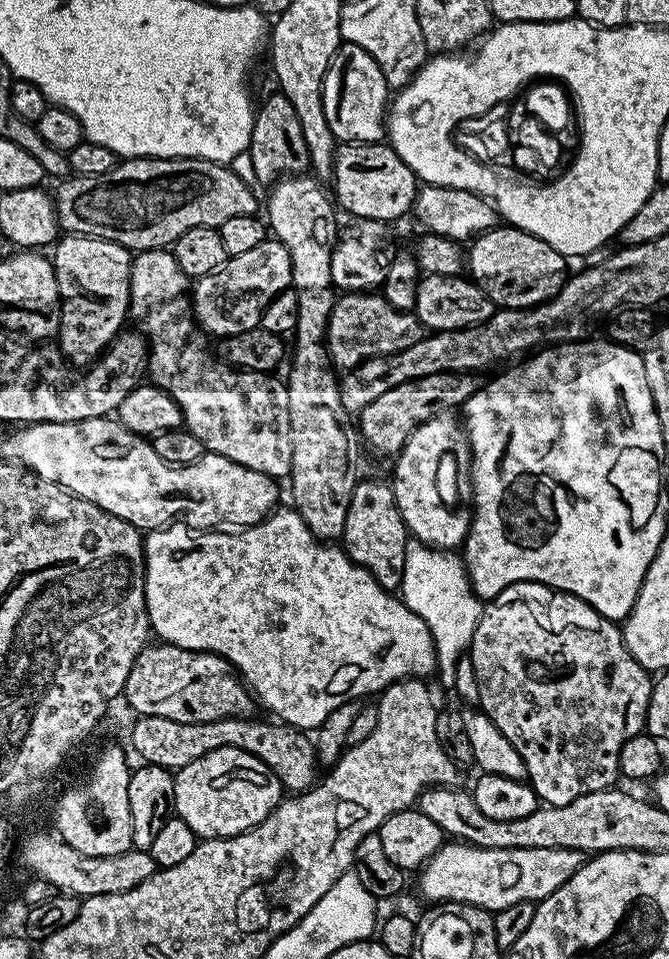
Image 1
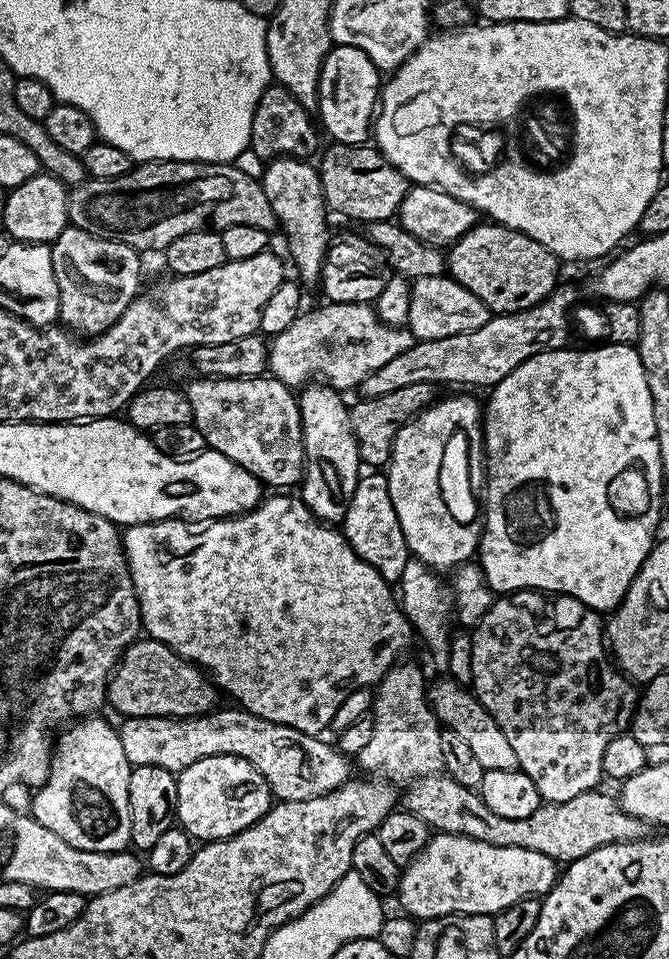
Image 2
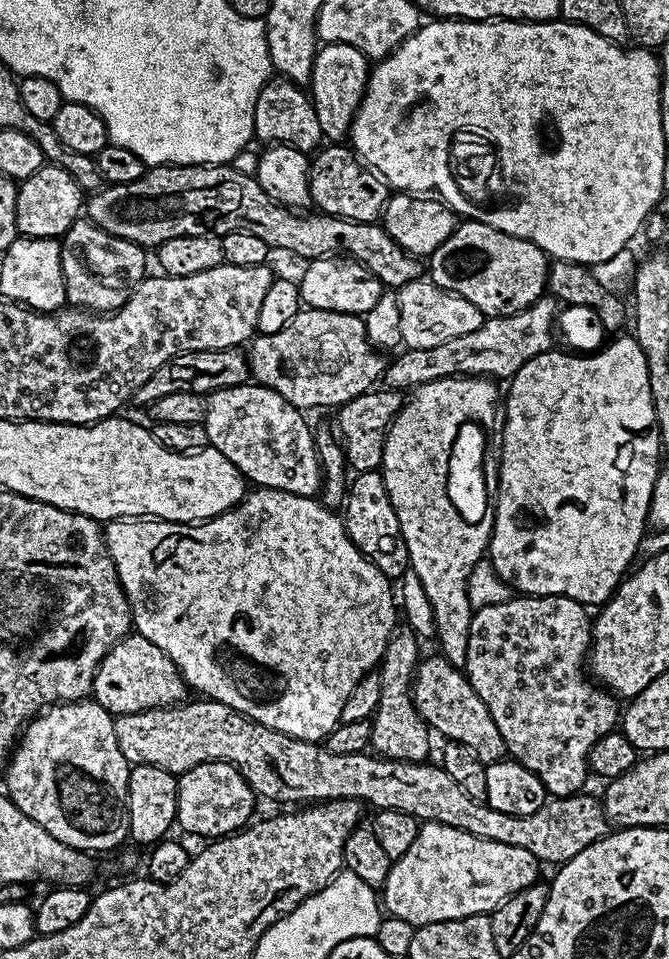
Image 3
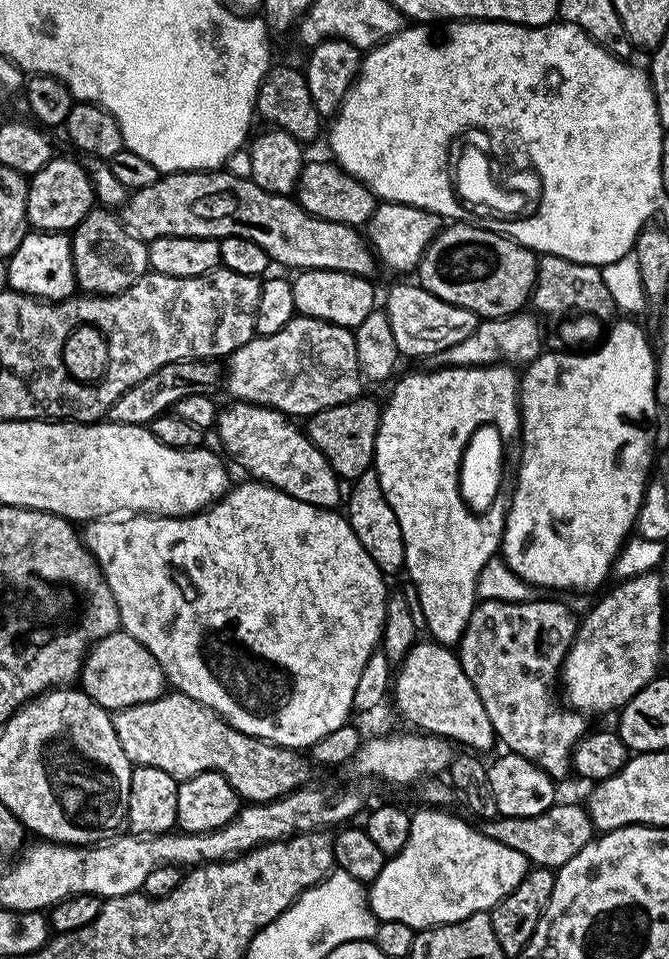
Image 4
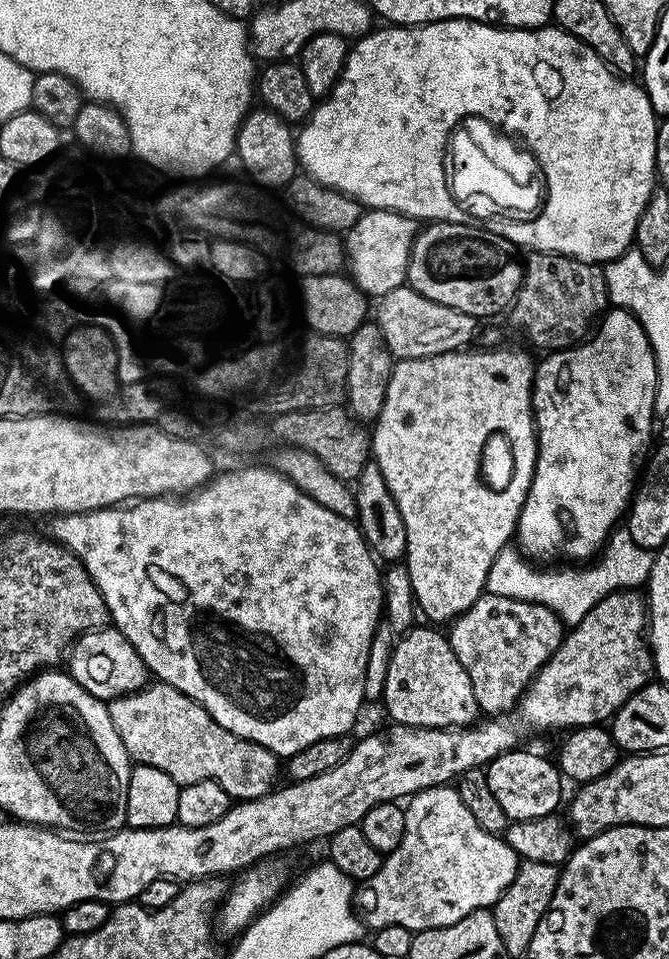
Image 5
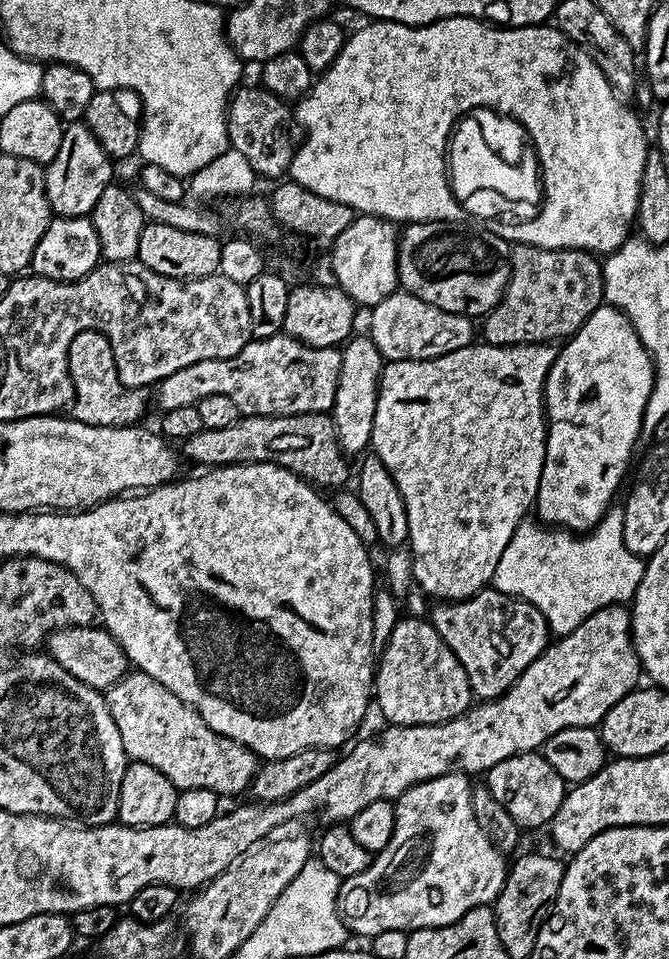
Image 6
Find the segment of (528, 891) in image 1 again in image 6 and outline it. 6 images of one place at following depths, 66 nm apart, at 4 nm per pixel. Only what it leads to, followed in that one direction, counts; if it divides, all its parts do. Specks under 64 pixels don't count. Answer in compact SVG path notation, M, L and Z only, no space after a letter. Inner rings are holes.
M459 772L424 780L407 788L395 801L394 834L390 842L372 858L372 865L362 874L347 877L340 885L339 905L349 933L365 938L382 934L382 930L408 932L418 928L437 928L458 922L471 908L483 908L495 901L502 890L506 860L478 826L472 809L473 785Z

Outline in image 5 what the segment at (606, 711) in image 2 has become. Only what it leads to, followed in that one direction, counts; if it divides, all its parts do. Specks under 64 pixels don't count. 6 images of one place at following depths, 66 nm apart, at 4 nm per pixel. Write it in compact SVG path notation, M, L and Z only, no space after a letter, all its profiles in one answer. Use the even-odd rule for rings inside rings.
M485 594L470 610L451 621L446 635L458 662L462 662L462 670L470 674L470 686L474 686L481 713L508 714L540 672L540 665L558 650L566 635L566 625L556 619L554 610L541 604Z

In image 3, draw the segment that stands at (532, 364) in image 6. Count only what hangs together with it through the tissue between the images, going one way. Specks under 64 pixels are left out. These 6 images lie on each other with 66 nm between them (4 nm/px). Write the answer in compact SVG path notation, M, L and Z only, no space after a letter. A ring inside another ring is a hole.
M451 376L434 382L426 382L405 399L400 413L392 419L388 437L384 440L382 475L386 494L398 514L402 526L402 538L406 542L410 570L422 582L430 610L434 614L434 640L440 643L439 655L455 668L463 669L466 662L466 646L470 646L470 622L474 611L468 597L468 579L479 560L485 559L488 539L492 536L493 497L484 485L484 472L480 468L468 468L459 472L452 468L452 452L464 452L472 444L472 424L492 424L498 420L498 405L502 392L491 379L483 376ZM472 508L473 516L467 520L460 512Z

